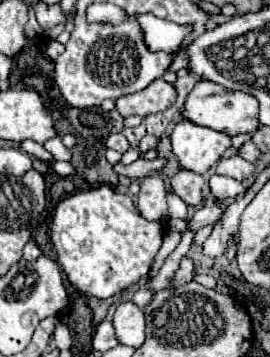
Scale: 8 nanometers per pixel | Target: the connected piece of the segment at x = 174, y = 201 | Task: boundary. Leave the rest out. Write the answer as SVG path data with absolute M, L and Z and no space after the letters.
M168 192L166 202L168 202L168 208L172 210L174 220L184 220L186 218L186 204L174 192Z

